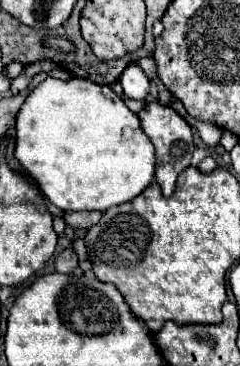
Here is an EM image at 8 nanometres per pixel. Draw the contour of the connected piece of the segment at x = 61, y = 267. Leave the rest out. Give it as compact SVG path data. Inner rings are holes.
M65 249L61 251L57 257L55 257L55 271L57 273L71 273L75 267L77 267L77 255L73 249Z

